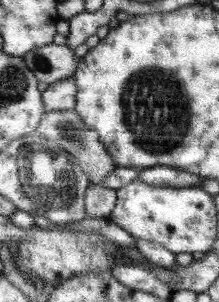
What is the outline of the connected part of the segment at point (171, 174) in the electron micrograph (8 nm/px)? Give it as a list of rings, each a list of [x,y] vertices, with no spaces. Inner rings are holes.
[[[159,164],[150,169],[140,169],[137,180],[145,182],[147,186],[178,188],[201,186],[203,181],[192,172],[179,171]]]

